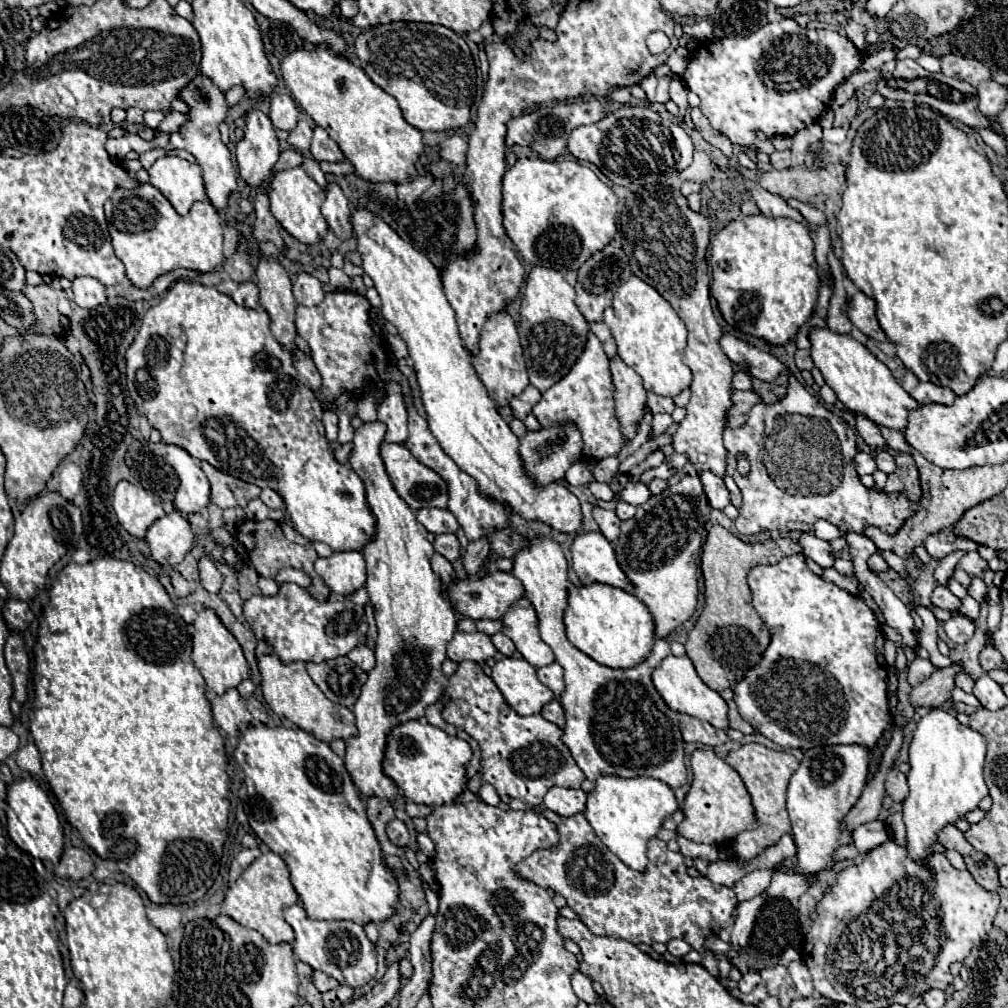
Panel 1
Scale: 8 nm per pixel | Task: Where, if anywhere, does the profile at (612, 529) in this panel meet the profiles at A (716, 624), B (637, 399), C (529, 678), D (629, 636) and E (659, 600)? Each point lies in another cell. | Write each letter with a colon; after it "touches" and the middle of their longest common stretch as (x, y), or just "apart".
A: apart
B: apart
C: apart
D: apart
E: touches (619, 532)

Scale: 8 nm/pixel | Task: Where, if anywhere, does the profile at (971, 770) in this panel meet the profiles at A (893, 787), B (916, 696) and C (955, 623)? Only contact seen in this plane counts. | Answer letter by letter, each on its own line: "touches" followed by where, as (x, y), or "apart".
A: touches (908, 787)
B: touches (938, 707)
C: apart

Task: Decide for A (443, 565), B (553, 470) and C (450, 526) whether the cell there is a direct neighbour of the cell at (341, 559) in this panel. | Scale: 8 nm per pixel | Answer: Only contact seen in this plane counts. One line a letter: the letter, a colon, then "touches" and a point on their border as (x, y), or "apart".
A: apart
B: apart
C: apart

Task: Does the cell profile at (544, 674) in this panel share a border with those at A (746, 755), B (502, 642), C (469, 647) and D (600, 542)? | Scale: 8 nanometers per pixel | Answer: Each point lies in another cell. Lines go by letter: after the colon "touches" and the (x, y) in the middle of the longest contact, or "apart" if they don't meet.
A: apart
B: apart
C: apart
D: apart

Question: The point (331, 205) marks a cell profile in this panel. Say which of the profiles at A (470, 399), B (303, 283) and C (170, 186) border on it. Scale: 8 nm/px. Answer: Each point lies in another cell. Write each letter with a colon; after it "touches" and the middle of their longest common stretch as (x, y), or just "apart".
A: touches (350, 222)
B: apart
C: apart

